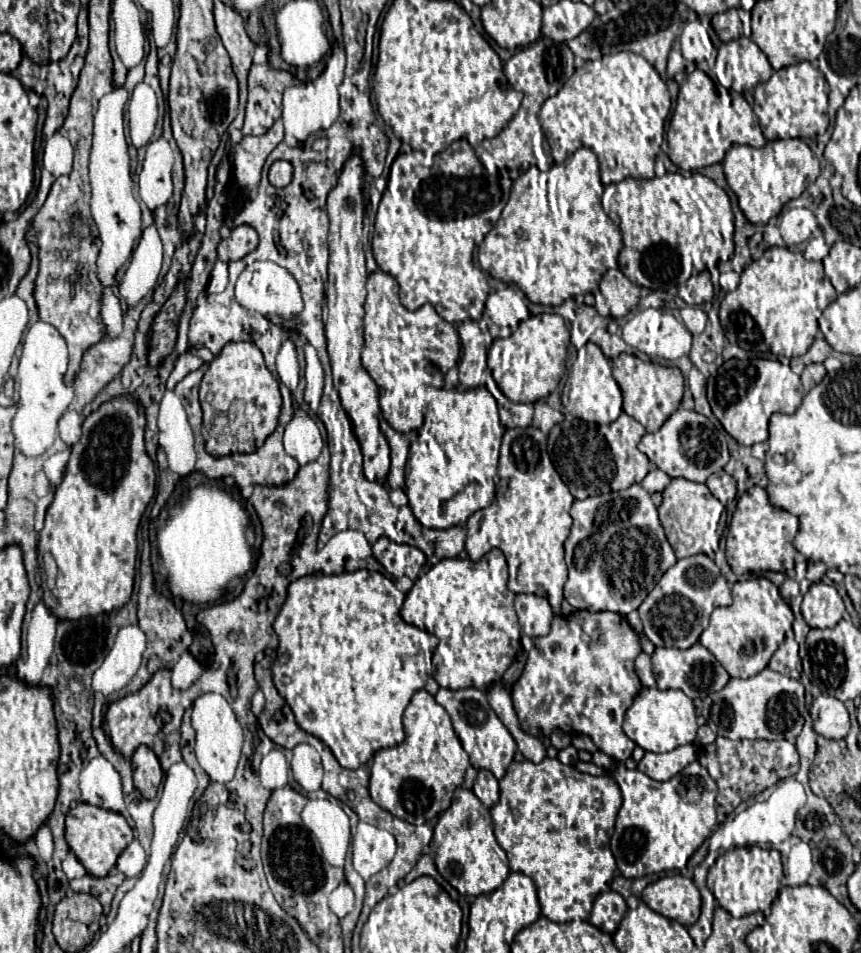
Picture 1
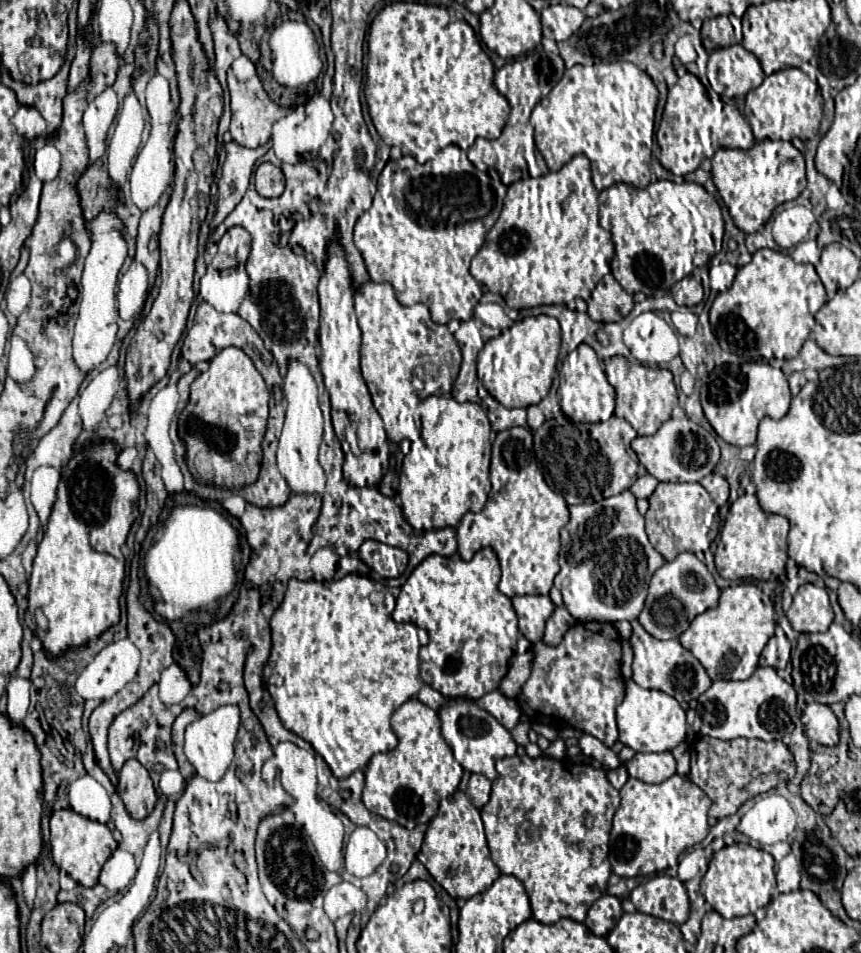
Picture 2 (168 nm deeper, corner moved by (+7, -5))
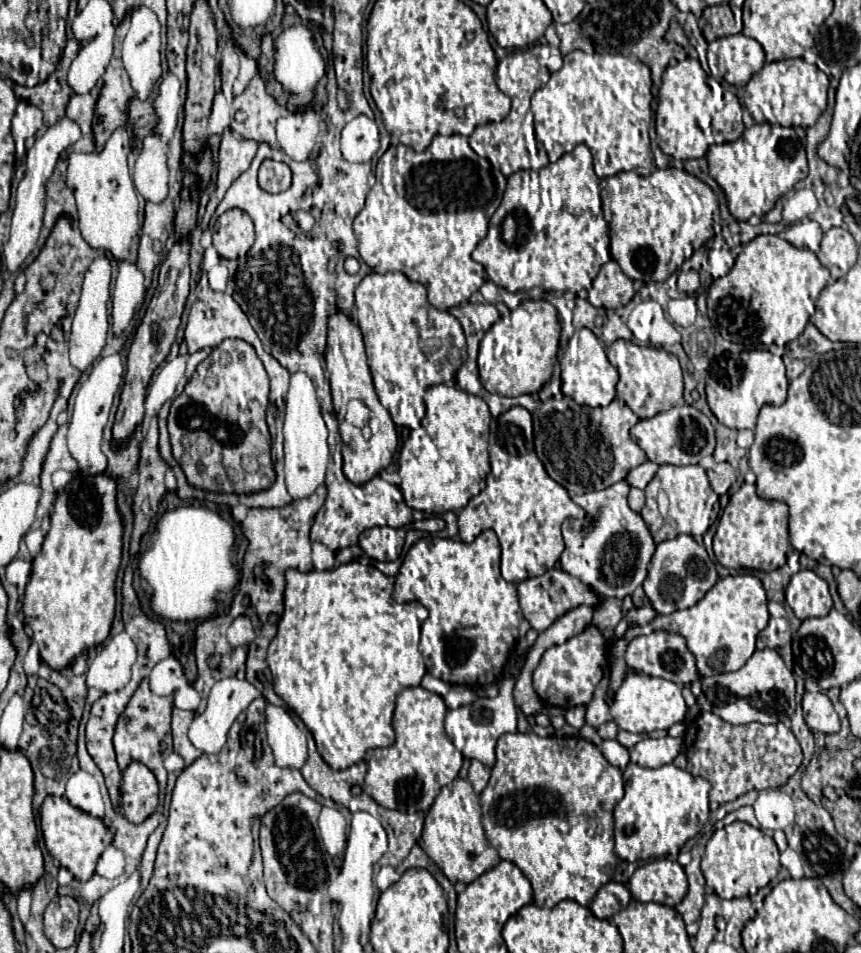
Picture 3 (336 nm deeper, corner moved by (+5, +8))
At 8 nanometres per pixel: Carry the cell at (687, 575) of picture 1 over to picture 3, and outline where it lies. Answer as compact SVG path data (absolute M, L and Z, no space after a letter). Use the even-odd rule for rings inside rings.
M679 534L673 540L665 540L657 544L657 550L647 568L647 578L643 582L643 588L645 588L645 596L651 600L653 608L659 614L671 614L675 610L695 606L717 580L719 576L715 564L707 556L705 548L699 546L691 536Z

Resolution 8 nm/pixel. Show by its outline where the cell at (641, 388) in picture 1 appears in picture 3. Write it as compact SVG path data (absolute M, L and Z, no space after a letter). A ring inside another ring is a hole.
M617 340L607 348L609 362L619 370L617 398L623 400L639 418L653 418L655 414L677 406L683 398L683 374L675 354L663 348L637 346L629 340Z

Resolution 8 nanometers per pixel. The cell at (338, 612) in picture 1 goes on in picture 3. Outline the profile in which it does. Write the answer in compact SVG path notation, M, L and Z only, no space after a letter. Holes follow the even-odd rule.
M347 562L337 570L325 572L289 570L285 578L285 612L279 620L279 632L267 652L273 686L309 728L321 758L333 770L345 770L363 760L367 750L385 748L395 742L391 718L397 692L401 684L403 688L419 686L425 674L419 639L428 610L415 602L397 604L391 596L391 578L375 566L363 566L359 562Z

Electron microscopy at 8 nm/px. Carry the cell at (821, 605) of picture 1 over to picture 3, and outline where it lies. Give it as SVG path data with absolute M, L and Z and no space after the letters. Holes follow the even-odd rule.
M799 570L791 576L791 582L785 590L785 600L799 620L827 616L833 608L827 582L813 570Z

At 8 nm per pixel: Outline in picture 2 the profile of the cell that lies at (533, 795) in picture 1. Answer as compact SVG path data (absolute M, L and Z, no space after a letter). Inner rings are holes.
M513 755L497 761L499 777L493 781L489 803L481 809L485 835L491 849L491 859L501 873L517 877L529 895L533 919L553 925L563 917L583 923L589 905L607 891L611 865L605 859L601 865L591 863L591 851L597 845L609 843L611 819L619 807L619 791L613 789L603 769L585 763L567 765L549 757L531 759L527 755Z

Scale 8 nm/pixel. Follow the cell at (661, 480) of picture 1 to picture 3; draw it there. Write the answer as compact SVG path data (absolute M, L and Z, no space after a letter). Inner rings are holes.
M645 460L641 466L633 468L633 470L627 474L625 482L627 482L629 486L635 486L635 488L645 488L645 486L649 484L649 480L655 476L657 468L659 468L659 466L657 466L655 462Z

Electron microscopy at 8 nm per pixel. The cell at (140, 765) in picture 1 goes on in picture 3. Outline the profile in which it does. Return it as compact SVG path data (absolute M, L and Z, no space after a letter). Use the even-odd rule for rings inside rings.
M131 762L121 780L121 806L129 822L141 824L159 804L157 780L151 770L139 762Z

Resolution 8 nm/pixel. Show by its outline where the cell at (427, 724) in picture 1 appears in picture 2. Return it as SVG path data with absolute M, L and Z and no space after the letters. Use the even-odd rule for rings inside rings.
M409 699L407 703L403 703L393 713L391 727L399 739L399 745L389 753L381 753L381 755L371 757L371 761L365 769L363 803L371 813L377 813L389 821L395 821L401 827L413 829L417 825L429 823L437 815L439 801L443 797L449 797L457 789L463 775L463 767L455 761L453 751L449 749L449 745L441 737L441 723L437 721L437 711L433 711L429 705L421 703L419 699Z

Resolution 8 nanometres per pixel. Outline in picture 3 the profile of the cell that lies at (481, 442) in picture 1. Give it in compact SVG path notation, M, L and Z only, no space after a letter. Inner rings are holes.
M438 384L429 388L425 404L427 412L421 428L411 431L399 453L399 488L407 506L427 516L459 512L485 488L485 476L491 470L487 454L491 414L483 398L467 394L455 385Z

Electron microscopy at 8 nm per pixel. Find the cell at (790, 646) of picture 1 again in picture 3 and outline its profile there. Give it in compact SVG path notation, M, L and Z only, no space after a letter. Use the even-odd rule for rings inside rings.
M769 601L768 610L770 614L769 622L765 630L758 635L756 642L756 648L759 650L767 647L776 649L789 643L791 641L791 631L788 623L791 616L795 617L795 621L797 618L788 605L784 603ZM785 608L788 608L788 613Z

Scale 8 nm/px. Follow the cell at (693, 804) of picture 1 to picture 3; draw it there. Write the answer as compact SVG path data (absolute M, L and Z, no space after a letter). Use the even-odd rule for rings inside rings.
M633 762L627 764L623 780L625 796L615 806L615 854L627 862L661 856L677 860L679 848L709 820L711 784L705 778L691 776L675 764L653 770Z

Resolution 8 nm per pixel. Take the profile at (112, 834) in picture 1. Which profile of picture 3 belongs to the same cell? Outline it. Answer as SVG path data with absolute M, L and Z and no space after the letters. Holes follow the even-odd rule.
M47 796L43 800L41 830L51 858L57 860L63 868L67 868L77 880L89 880L93 876L99 856L113 840L111 830L105 828L105 824L99 818L71 806L69 800L63 796Z

